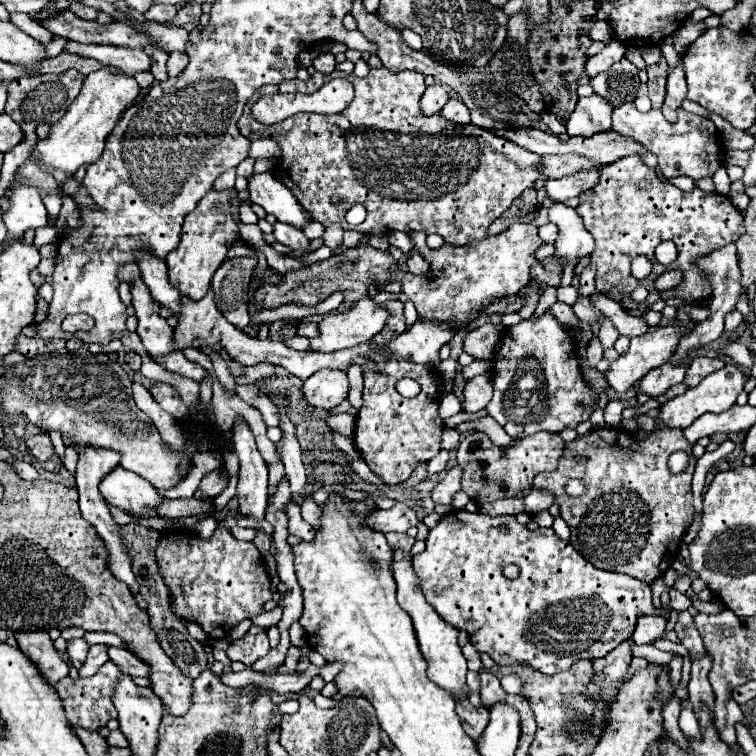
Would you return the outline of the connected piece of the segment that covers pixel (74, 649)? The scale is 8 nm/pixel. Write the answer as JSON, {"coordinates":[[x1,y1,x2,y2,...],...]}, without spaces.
{"coordinates":[[72,639,72,641,68,641,68,655,70,655,72,667,80,669,84,665,88,649,90,649,90,645,84,639]]}

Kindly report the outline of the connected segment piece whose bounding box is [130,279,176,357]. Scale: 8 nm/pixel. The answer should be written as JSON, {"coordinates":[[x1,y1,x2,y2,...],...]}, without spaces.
{"coordinates":[[134,279,130,285,132,285,130,287,132,307,136,309,136,319,138,319,136,333,142,339,144,349,152,357,164,357,176,351,174,341,172,341,174,331,166,323,166,319,158,315,160,305,152,299,152,295,148,295,148,287,144,287,144,281]]}

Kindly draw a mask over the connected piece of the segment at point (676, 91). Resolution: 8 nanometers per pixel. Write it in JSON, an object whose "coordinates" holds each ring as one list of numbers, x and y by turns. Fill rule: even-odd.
{"coordinates":[[678,65,678,69,674,69,674,71,670,71,666,89,668,91,666,91,666,101,664,101,662,113,670,123,676,123,676,111,682,107,682,101,686,99,686,77,682,71,682,65]]}

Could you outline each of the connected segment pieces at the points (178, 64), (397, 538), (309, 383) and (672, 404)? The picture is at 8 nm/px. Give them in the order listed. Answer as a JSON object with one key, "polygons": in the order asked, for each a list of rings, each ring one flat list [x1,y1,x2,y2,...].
{"polygons":[[[174,51,170,53,168,57,168,63,166,63,166,71,168,71,168,77,178,77,184,67,188,65,188,55,186,53,180,53,180,51]],[[388,533,386,539,392,545,392,549,402,549,404,553,410,553,410,549,412,549,412,545,416,541,414,537,408,537,406,533]],[[322,369,304,381,302,393,308,405,330,411,346,399,348,377,340,369]],[[726,365,724,369,710,373,708,377,702,379,700,385,696,385,694,389,688,389,684,395,678,395,678,397,666,401,660,407,660,415,656,417,656,423,658,423,656,429,660,429,660,427,684,429,684,427,692,425,692,421,696,421,704,413,720,413,720,411,726,411,728,407,732,407,736,403,736,397,742,391,744,381,746,381,746,377,736,369,736,365]]]}

